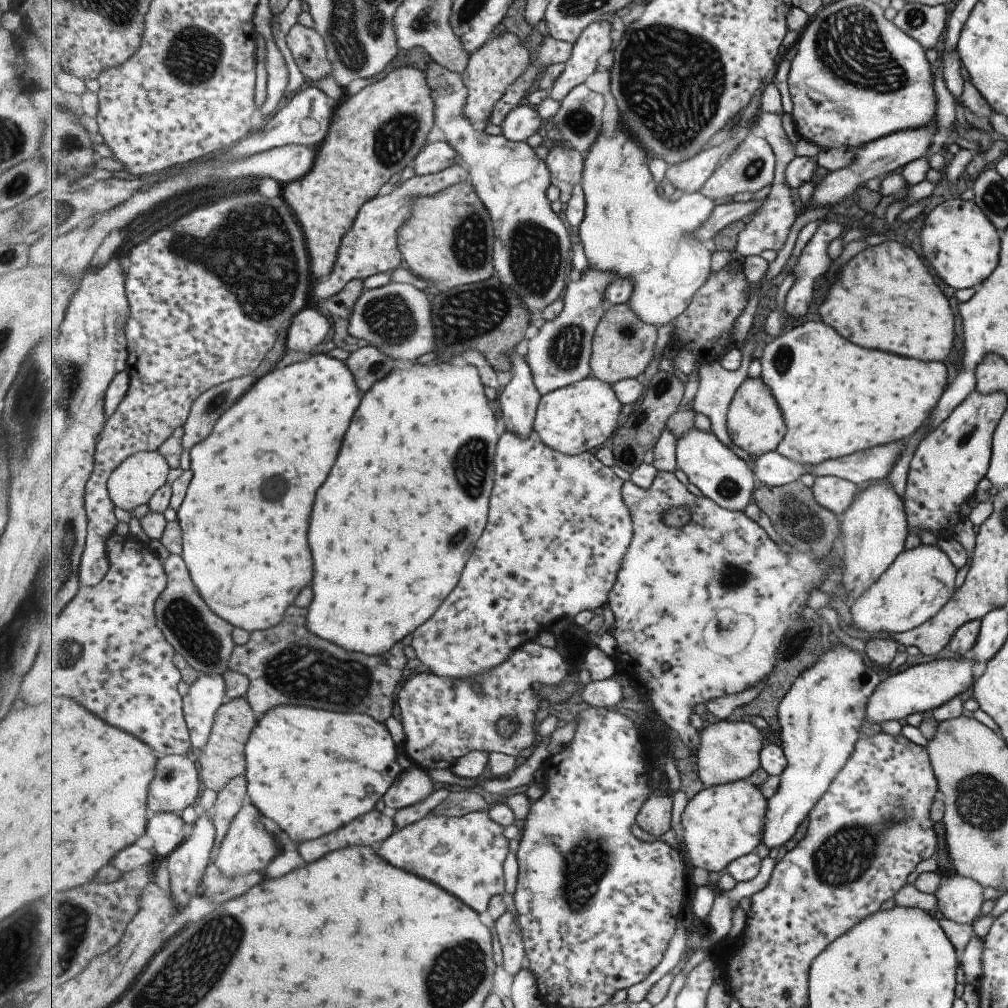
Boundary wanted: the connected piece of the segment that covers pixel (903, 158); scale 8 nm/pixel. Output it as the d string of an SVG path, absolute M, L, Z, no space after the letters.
M933 122L927 127L897 131L874 140L872 143L852 149L851 152L854 154L853 160L839 170L827 171L820 182L817 182L816 186L814 186L809 198L810 206L804 205L804 207L807 209L815 208L816 206L835 206L837 202L845 200L859 185L863 185L867 180L882 178L890 172L895 172L897 168L905 166L908 162L923 156L930 145L930 138L935 132L935 127L935 122Z

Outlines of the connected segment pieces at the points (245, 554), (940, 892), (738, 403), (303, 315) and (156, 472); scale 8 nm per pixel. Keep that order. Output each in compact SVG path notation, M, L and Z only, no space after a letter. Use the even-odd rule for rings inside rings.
M325 353L316 354L307 360L273 369L264 377L261 377L253 385L253 388L245 393L217 421L216 428L213 429L211 436L195 445L190 451L191 468L195 476L192 478L188 494L177 512L177 521L182 526L184 538L184 549L181 555L188 564L193 582L197 585L205 602L208 602L211 610L215 614L221 615L221 618L224 618L227 622L233 623L235 627L252 633L272 629L274 626L281 624L287 609L294 604L305 586L311 584L311 580L313 580L313 556L311 556L311 548L309 548L309 522L311 522L315 496L317 496L317 490L325 484L325 480L329 478L329 474L335 466L335 460L339 456L345 432L349 430L349 424L356 416L362 398L363 393L357 386L356 378L345 360L331 358L326 356Z
M956 872L943 876L933 894L936 898L936 908L947 920L971 925L979 915L981 903L984 901L982 890L976 880Z
M748 377L737 389L728 412L728 429L736 446L758 457L777 451L784 441L788 426L783 411L770 386L761 377Z
M305 307L292 320L286 346L289 350L313 350L331 332L329 320L317 308Z
M159 451L132 454L108 480L108 491L116 506L132 513L137 506L151 502L153 495L167 484L171 470Z

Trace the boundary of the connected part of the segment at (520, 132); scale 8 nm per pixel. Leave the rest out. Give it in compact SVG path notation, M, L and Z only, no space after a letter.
M522 101L503 120L502 134L512 141L523 142L531 138L541 128L541 124L545 124L545 120L536 106Z

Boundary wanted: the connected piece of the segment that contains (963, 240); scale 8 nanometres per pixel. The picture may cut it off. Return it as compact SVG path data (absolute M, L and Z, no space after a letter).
M949 199L937 204L925 218L920 246L925 260L943 283L955 290L968 289L983 282L996 267L1000 237L973 200Z

